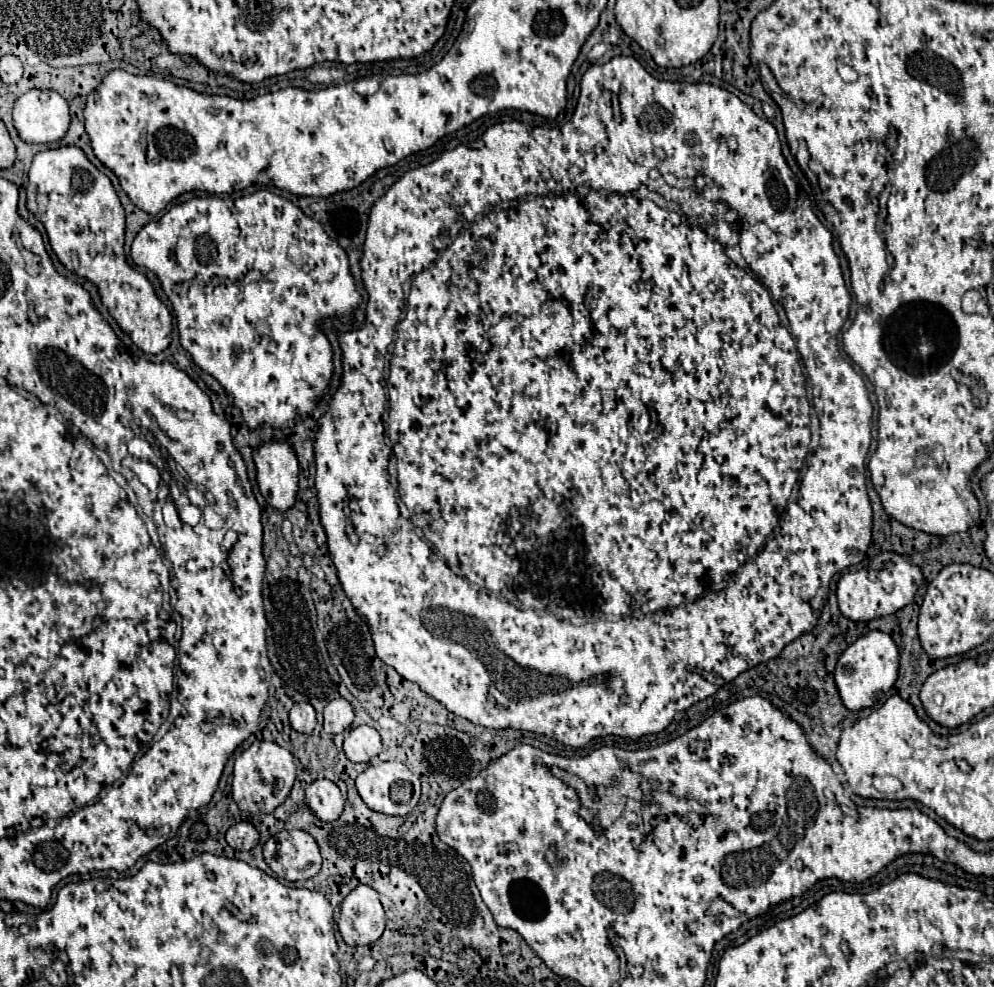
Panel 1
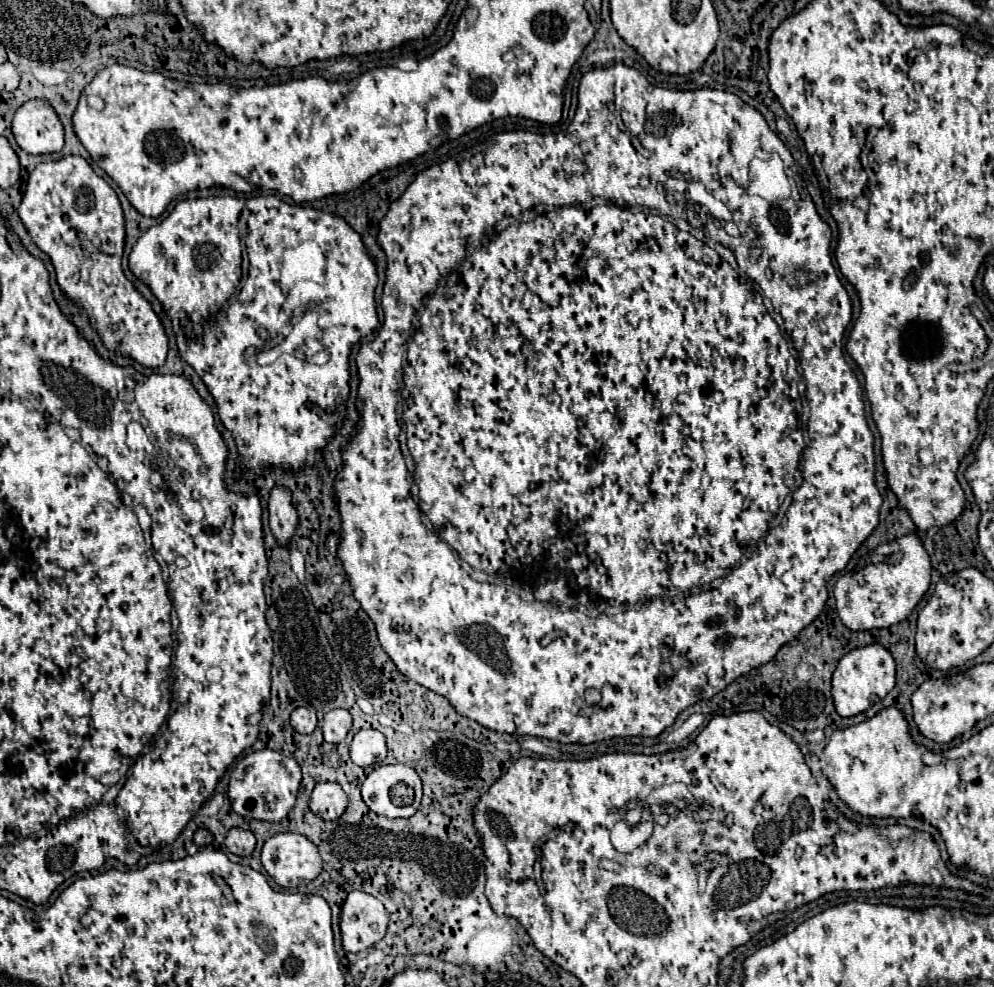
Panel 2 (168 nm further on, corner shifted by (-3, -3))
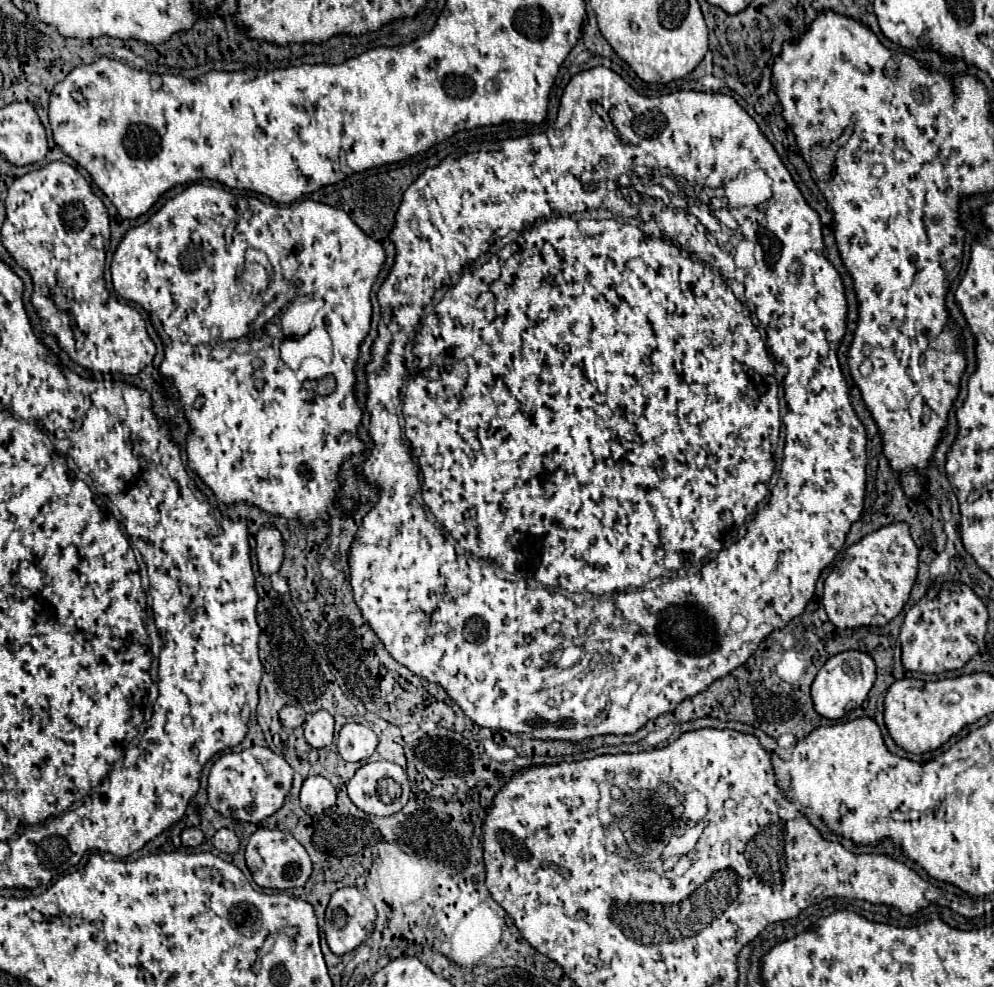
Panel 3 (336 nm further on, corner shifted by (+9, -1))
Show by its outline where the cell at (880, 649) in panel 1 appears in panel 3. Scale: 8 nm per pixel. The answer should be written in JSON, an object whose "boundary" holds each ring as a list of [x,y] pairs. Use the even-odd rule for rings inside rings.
{"boundary":[[[848,650],[828,658],[828,662],[820,668],[820,672],[812,682],[812,700],[816,712],[830,720],[846,716],[850,710],[858,708],[866,700],[870,688],[874,686],[874,680],[876,680],[876,664],[872,656],[866,652]]]}

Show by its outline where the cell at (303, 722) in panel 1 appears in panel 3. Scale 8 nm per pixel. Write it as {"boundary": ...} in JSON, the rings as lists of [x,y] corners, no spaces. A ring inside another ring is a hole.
{"boundary":[[[284,706],[280,710],[280,722],[288,728],[298,728],[304,724],[304,712],[298,706]]]}

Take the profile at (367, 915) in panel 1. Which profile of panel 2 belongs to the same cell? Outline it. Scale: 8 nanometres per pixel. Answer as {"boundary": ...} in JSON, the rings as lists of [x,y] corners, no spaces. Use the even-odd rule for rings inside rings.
{"boundary":[[[354,890],[346,896],[340,912],[342,946],[346,952],[362,952],[386,934],[388,912],[384,904],[362,890]]]}

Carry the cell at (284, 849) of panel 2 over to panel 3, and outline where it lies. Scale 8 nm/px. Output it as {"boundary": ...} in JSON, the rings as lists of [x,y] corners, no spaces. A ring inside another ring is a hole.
{"boundary":[[[264,828],[254,832],[246,846],[246,864],[252,872],[254,882],[262,888],[286,890],[294,886],[304,886],[312,874],[312,862],[304,846],[298,840],[294,840],[292,834],[286,834],[282,830]]]}

